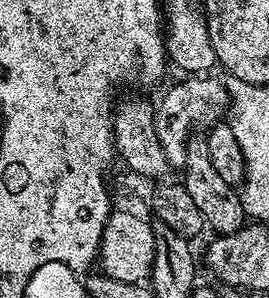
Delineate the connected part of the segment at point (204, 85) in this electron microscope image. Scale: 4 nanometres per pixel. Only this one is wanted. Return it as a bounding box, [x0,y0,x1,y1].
[155,75,229,167]

